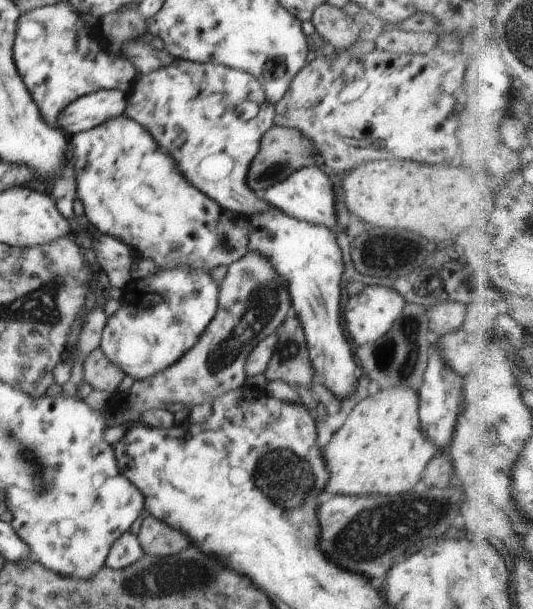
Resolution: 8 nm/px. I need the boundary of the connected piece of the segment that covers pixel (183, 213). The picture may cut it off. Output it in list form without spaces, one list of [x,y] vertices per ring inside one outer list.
[[[122,116],[110,119],[102,125],[91,128],[90,130],[77,133],[70,137],[70,142],[73,150],[73,156],[76,156],[76,184],[78,184],[78,198],[84,204],[84,210],[90,224],[100,230],[106,232],[118,240],[122,240],[126,246],[138,250],[138,254],[142,258],[150,258],[156,262],[155,266],[162,271],[164,269],[172,269],[178,266],[187,267],[188,269],[202,269],[212,271],[216,266],[228,266],[242,258],[249,251],[249,236],[253,228],[247,221],[246,216],[232,212],[228,209],[223,209],[213,198],[207,197],[202,191],[199,191],[181,171],[177,160],[170,156],[170,153],[165,153],[151,135],[149,130],[146,130],[139,122],[132,120],[130,117]]]

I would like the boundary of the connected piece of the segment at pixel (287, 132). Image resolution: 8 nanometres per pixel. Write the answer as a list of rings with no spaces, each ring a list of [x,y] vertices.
[[[274,124],[262,135],[259,151],[251,162],[247,174],[247,183],[254,192],[263,195],[272,185],[284,181],[304,165],[314,164],[316,158],[315,146],[310,137],[297,128]]]

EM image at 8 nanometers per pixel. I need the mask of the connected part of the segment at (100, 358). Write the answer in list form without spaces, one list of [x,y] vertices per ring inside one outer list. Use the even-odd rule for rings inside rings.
[[[100,347],[95,348],[85,358],[83,380],[88,382],[93,389],[113,393],[117,390],[124,375],[124,371],[110,362],[110,359],[102,352]]]

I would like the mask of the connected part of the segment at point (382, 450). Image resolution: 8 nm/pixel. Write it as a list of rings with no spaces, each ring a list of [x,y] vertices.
[[[409,386],[380,389],[358,402],[348,414],[343,426],[332,441],[323,448],[323,458],[328,462],[330,480],[326,490],[346,494],[404,494],[416,489],[422,470],[436,456],[437,446],[426,437],[419,419],[419,394]]]

